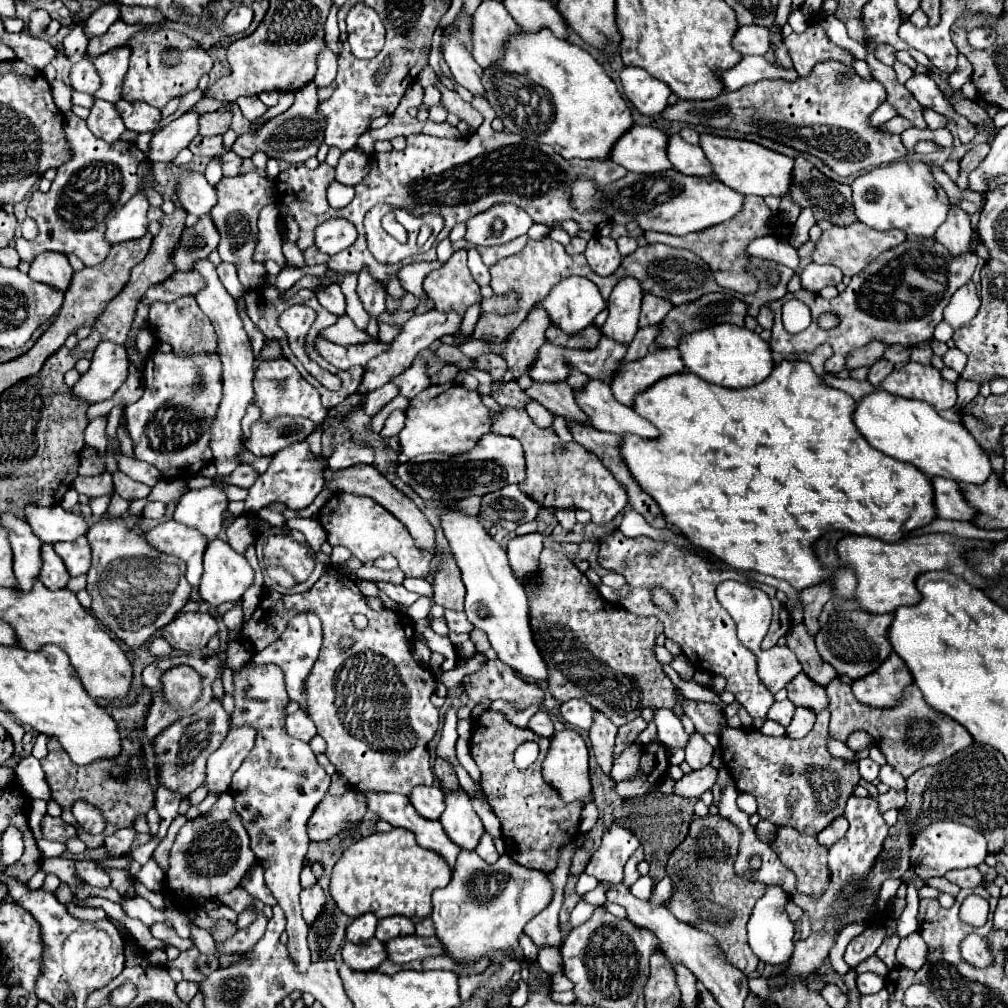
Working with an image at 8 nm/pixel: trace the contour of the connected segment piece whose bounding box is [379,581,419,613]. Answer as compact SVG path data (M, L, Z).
M379 581L379 587L381 587L381 591L383 591L385 595L389 595L393 601L401 606L401 611L403 613L405 613L405 611L419 599L417 593L407 591L403 585L391 585L391 583L383 583L383 581Z

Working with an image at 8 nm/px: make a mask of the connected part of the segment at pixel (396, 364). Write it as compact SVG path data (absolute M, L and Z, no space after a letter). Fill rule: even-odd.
M431 309L431 311L423 313L423 315L413 315L413 317L403 325L403 331L395 337L395 341L391 343L389 351L385 351L383 355L375 357L375 359L367 365L365 375L363 375L363 383L359 385L357 393L353 393L351 397L347 397L339 407L331 409L331 411L329 411L329 417L335 417L337 413L347 413L349 409L359 407L363 393L373 391L373 389L377 389L377 387L383 387L391 377L399 375L399 373L403 371L403 367L407 369L407 365L411 365L413 357L415 357L421 349L427 349L435 339L439 339L439 337L443 337L443 335L453 335L453 333L457 333L457 331L459 331L459 325L461 325L461 317L459 317L457 313L439 313L439 311Z

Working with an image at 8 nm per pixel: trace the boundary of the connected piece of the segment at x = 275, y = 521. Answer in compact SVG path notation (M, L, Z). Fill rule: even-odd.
M263 508L257 512L257 515L261 519L269 522L273 527L285 527L286 521L283 518L282 514L279 512L271 511L266 508Z

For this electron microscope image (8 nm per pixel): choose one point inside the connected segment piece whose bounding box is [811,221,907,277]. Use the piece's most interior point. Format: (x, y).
(852, 247)

